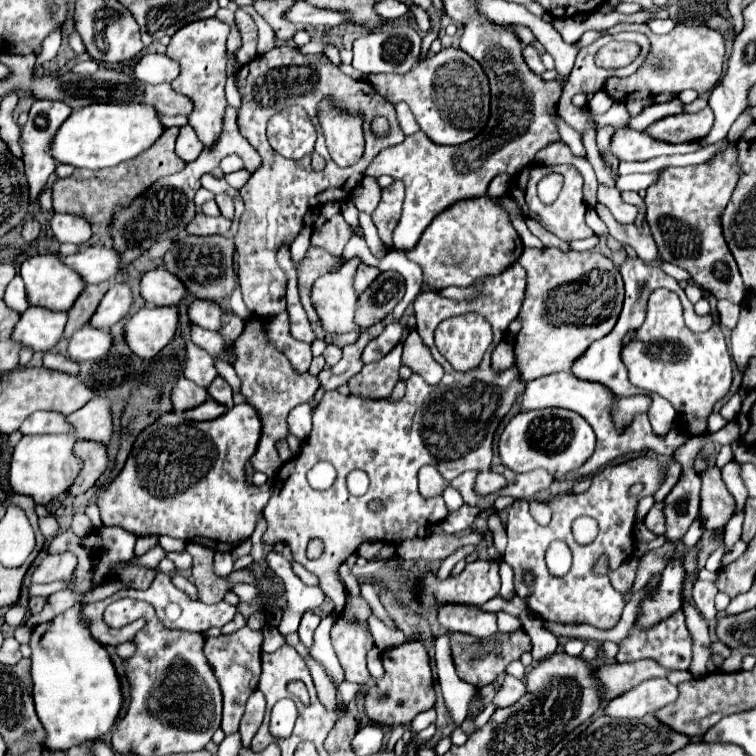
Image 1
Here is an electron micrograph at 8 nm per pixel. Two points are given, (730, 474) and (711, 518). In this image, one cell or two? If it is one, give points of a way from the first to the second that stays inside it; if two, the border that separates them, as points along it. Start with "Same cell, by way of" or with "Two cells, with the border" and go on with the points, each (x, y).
Two cells, with the border (721, 470), (722, 478), (724, 479), (724, 482), (726, 483), (728, 490), (732, 493), (733, 499), (735, 499), (736, 512)

